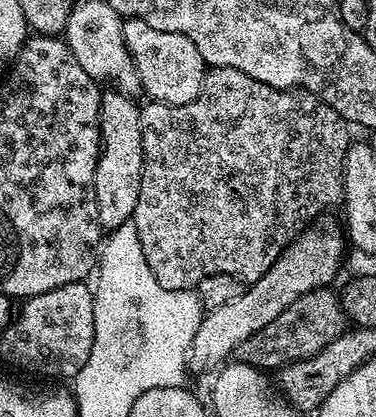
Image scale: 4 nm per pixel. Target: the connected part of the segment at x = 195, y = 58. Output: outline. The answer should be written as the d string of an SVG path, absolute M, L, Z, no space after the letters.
M129 18L124 22L126 48L136 65L140 77L140 89L153 102L165 102L171 106L190 104L190 100L202 94L206 67L198 48L186 36L178 32L162 32L150 28L146 20Z

